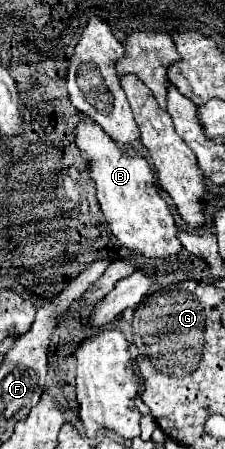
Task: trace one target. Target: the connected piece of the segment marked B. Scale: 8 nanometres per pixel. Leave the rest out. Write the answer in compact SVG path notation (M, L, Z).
M78 113L78 125L74 127L74 143L78 151L86 157L86 165L92 181L96 183L96 197L100 209L120 241L120 245L130 251L140 251L150 259L166 259L180 251L180 241L176 237L176 225L166 201L160 197L156 187L156 177L144 157L126 153L124 145L108 135L94 123L94 119Z

